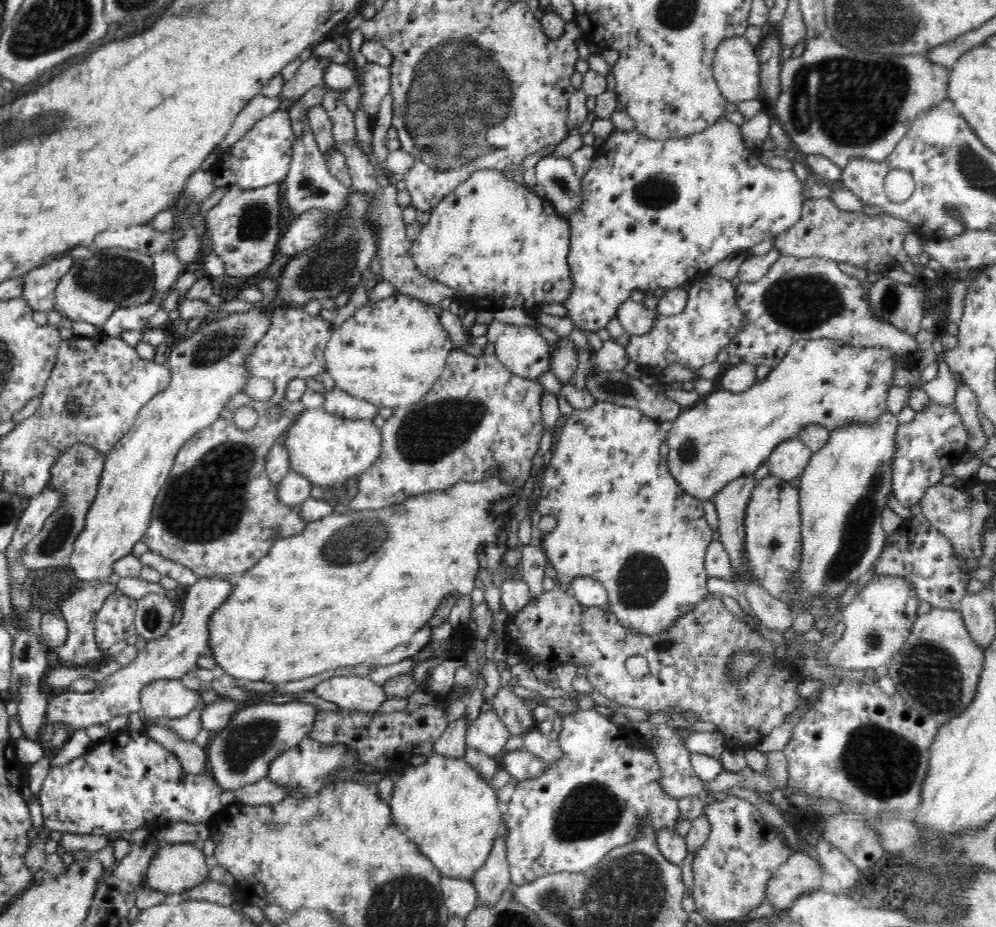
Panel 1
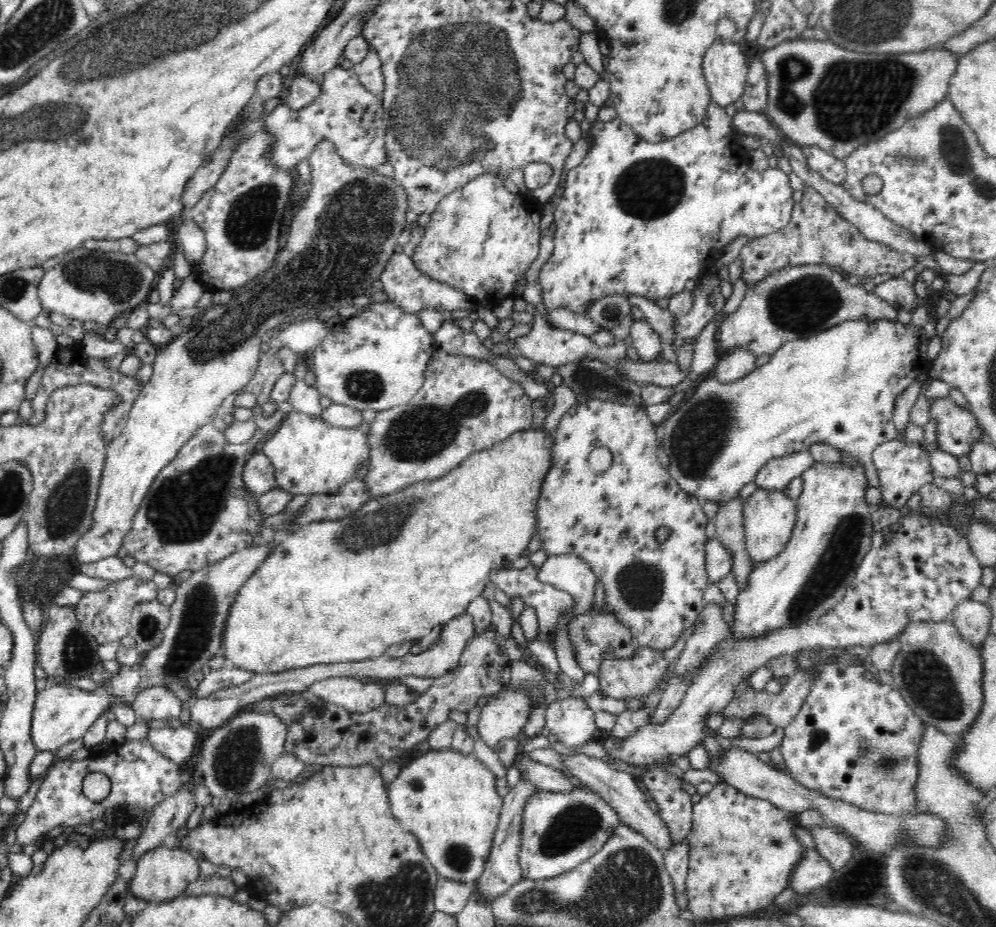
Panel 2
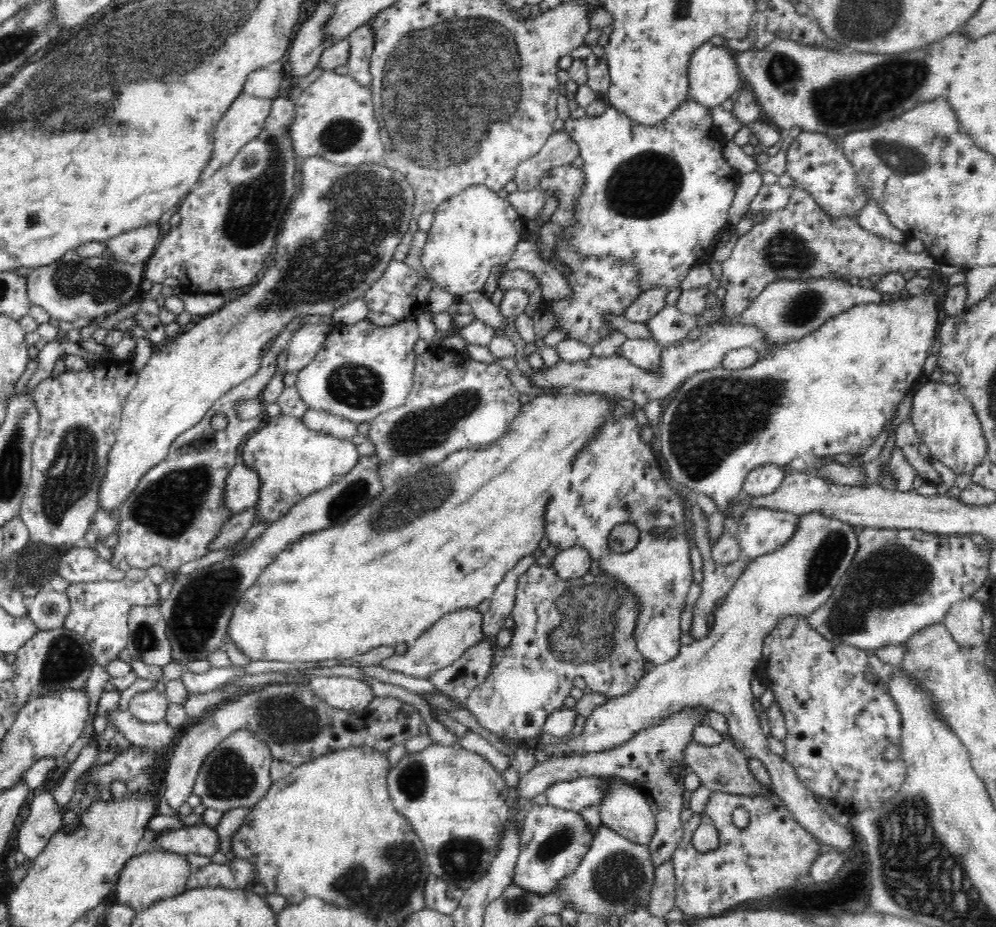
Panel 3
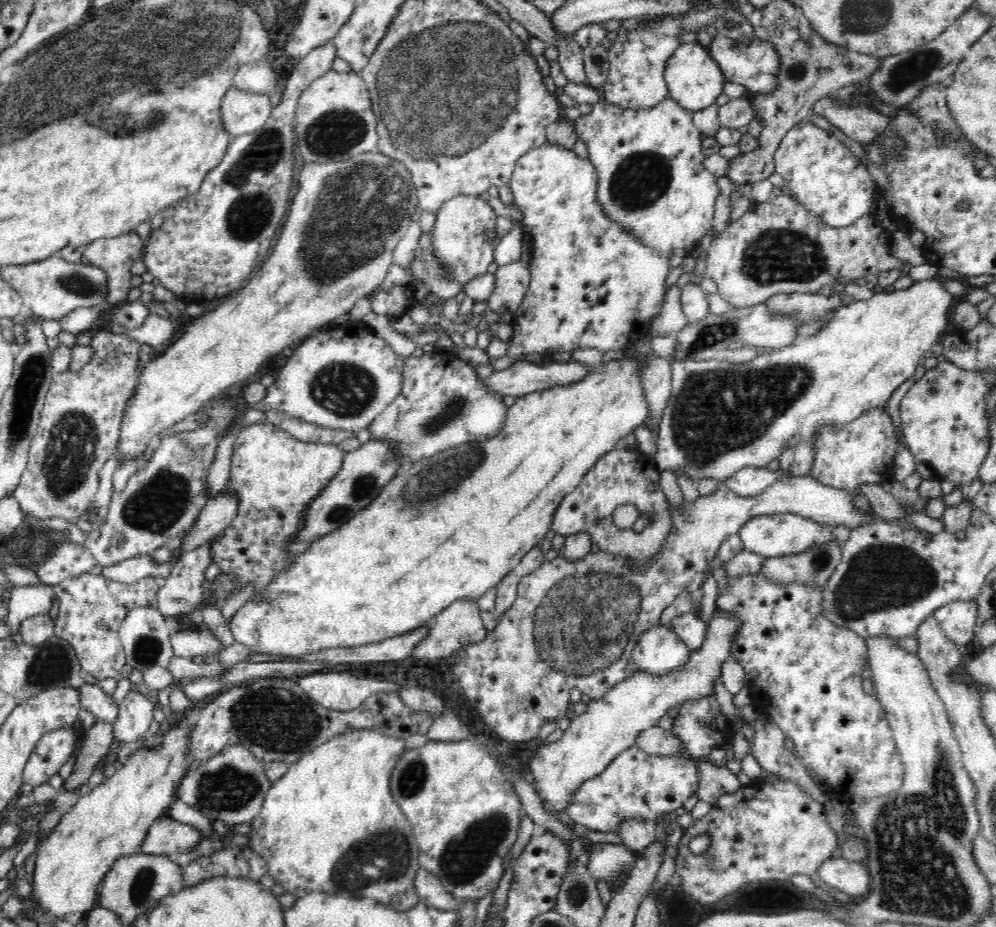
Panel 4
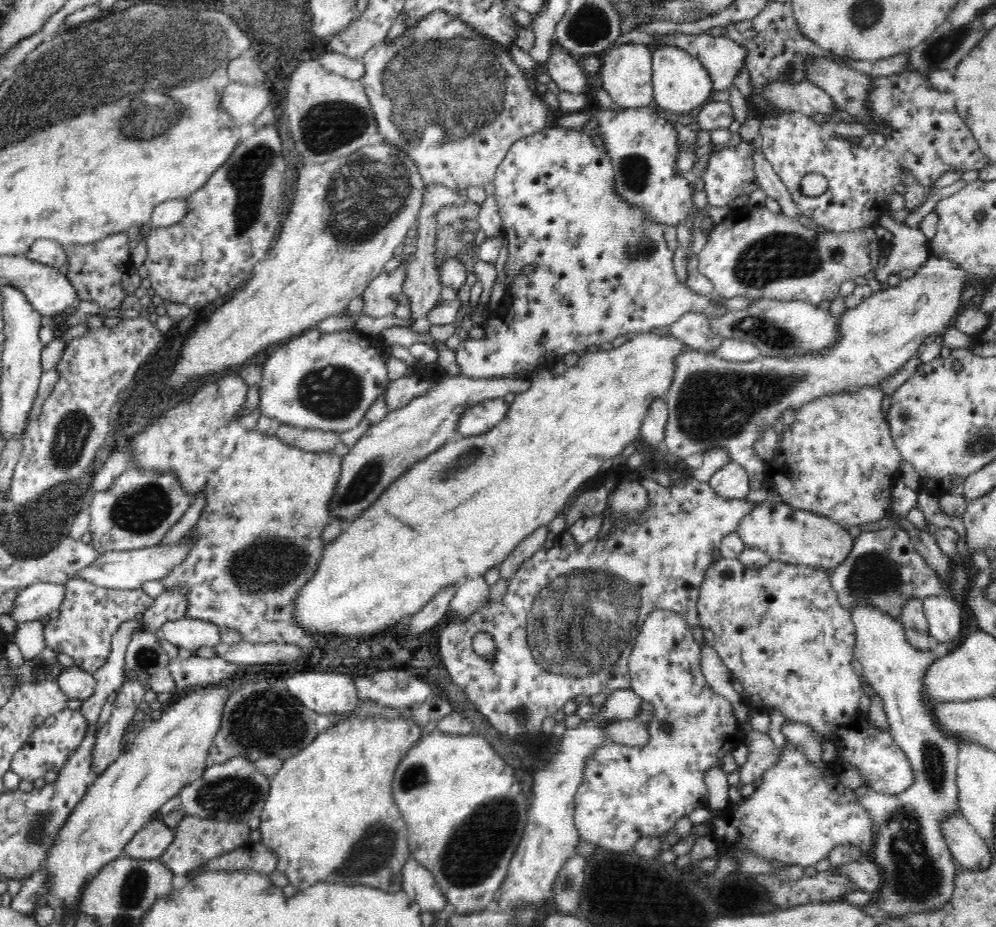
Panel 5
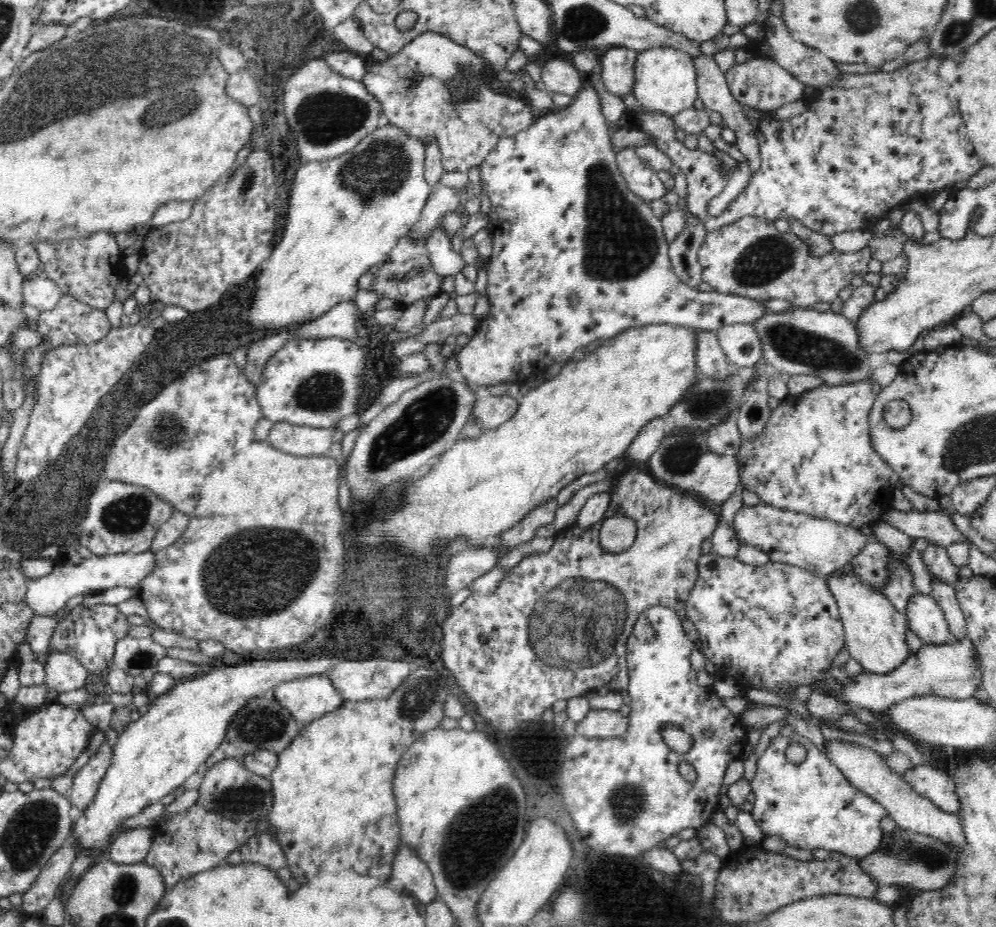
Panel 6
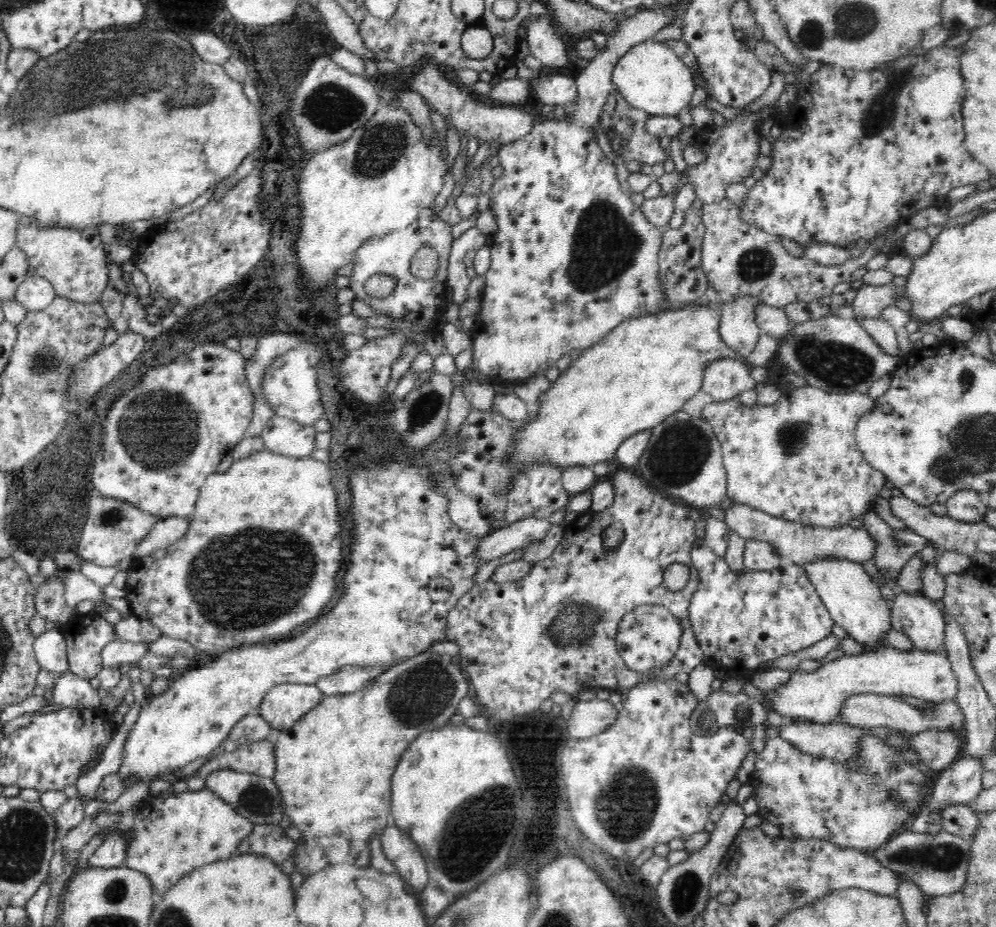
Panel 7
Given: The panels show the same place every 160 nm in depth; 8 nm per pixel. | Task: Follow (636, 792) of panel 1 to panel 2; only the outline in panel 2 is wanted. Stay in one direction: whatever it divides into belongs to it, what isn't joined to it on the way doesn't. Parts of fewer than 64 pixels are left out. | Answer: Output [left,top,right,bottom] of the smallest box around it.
[518,694,620,881]

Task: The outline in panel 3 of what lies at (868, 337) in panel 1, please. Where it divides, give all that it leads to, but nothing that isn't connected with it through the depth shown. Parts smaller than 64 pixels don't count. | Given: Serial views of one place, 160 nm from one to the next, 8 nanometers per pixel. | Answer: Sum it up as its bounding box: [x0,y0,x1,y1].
[739,277,881,345]

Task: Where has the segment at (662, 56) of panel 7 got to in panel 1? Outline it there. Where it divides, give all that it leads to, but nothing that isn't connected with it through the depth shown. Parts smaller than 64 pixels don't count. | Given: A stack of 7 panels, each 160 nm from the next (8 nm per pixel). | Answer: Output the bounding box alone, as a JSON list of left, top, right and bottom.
[711,36,761,103]

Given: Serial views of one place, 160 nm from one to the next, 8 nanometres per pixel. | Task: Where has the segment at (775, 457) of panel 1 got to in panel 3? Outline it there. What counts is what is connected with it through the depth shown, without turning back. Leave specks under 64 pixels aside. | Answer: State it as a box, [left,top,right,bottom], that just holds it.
[743,464,786,497]

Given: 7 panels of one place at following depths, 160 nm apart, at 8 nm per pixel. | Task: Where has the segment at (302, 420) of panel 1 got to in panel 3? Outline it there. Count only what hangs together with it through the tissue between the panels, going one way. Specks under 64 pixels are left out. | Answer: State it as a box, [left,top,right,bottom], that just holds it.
[242,414,359,526]

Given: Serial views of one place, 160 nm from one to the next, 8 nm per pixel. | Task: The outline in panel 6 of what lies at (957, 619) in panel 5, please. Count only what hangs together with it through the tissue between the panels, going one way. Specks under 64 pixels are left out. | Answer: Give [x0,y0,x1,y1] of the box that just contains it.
[906,593,952,645]

